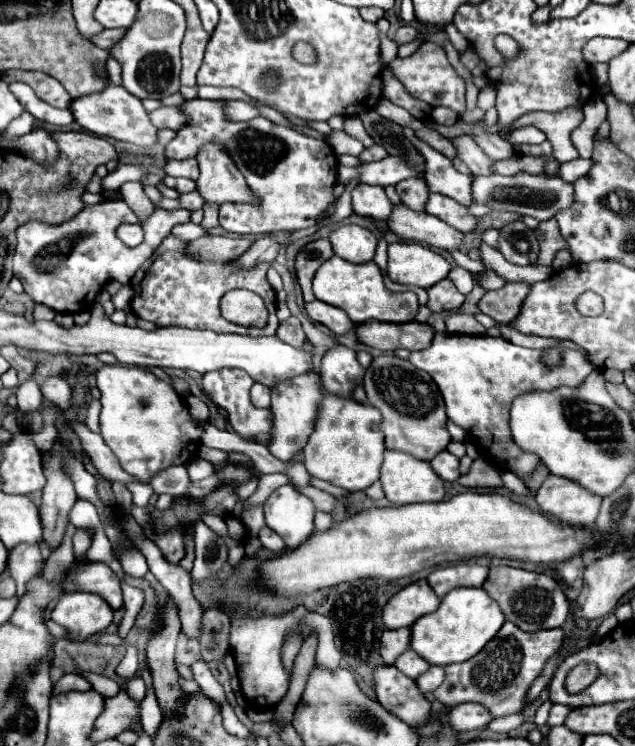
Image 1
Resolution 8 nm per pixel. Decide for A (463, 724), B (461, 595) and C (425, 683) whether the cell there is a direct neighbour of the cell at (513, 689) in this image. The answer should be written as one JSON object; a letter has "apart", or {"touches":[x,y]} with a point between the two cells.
{"A":{"touches":[476,702]},"B":{"touches":[480,650]},"C":{"touches":[442,682]}}

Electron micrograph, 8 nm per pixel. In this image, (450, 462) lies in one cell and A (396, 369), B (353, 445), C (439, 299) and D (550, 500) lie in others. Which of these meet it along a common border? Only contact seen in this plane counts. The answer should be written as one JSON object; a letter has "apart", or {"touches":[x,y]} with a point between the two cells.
{"A":{"touches":[437,453]},"B":"apart","C":"apart","D":"apart"}

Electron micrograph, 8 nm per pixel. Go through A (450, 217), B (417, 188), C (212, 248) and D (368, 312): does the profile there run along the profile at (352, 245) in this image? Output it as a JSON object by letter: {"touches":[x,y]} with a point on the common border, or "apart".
{"A":"apart","B":"apart","C":"apart","D":{"touches":[351,262]}}

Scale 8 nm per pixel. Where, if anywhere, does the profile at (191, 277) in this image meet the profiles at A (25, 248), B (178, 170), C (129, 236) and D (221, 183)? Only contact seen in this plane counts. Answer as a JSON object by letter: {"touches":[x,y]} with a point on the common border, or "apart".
{"A":{"touches":[143,265]},"B":"apart","C":"apart","D":"apart"}

